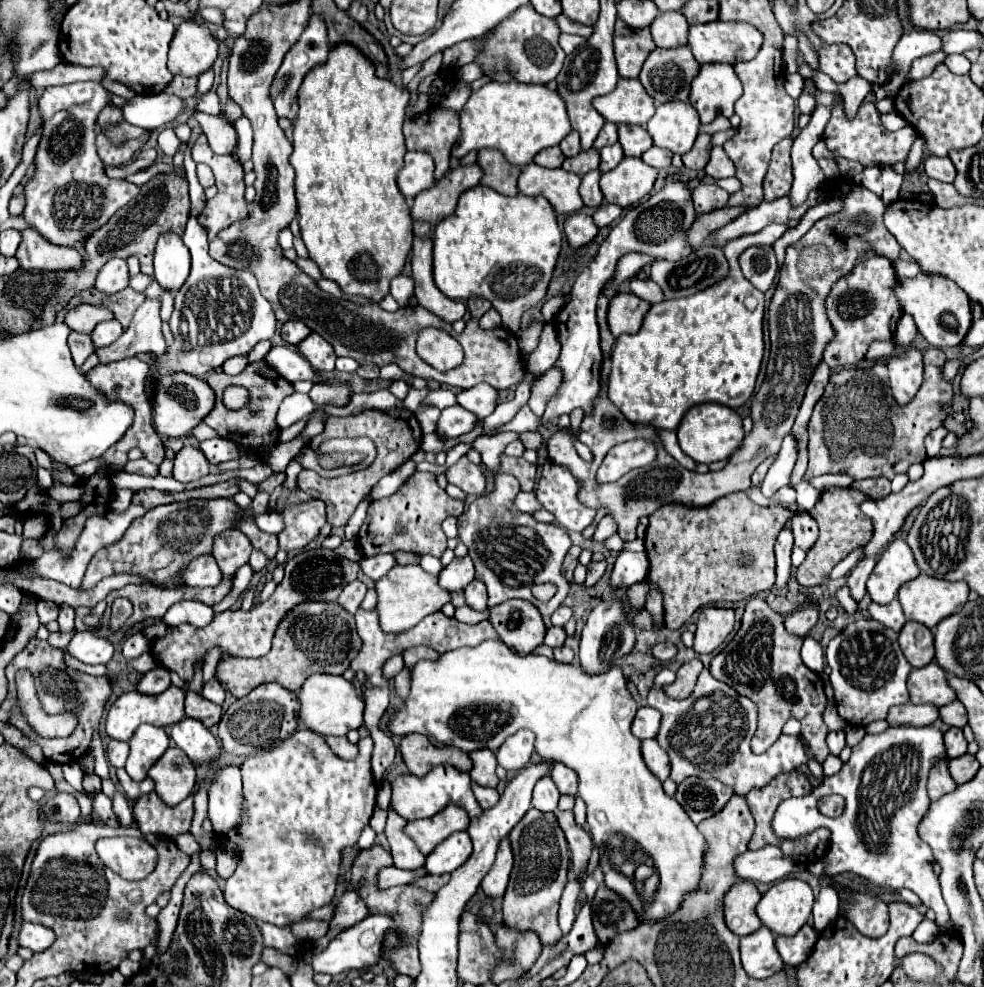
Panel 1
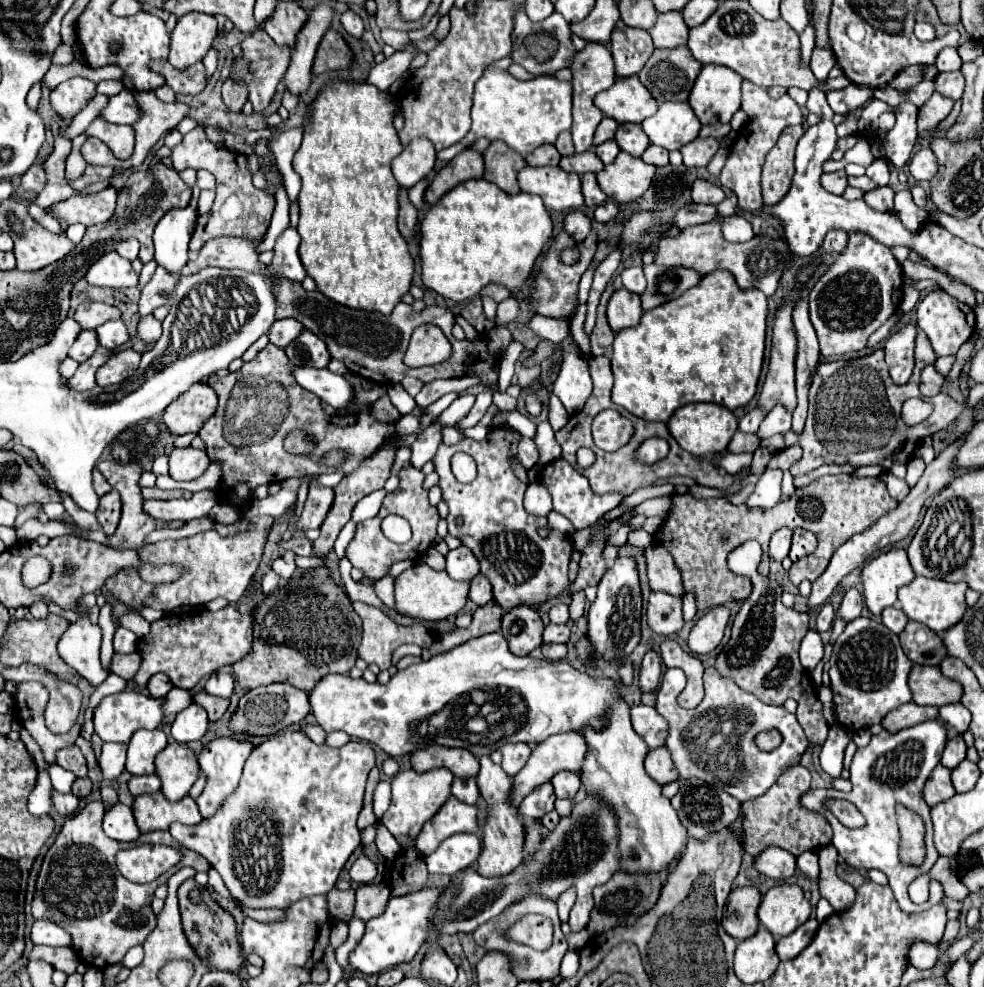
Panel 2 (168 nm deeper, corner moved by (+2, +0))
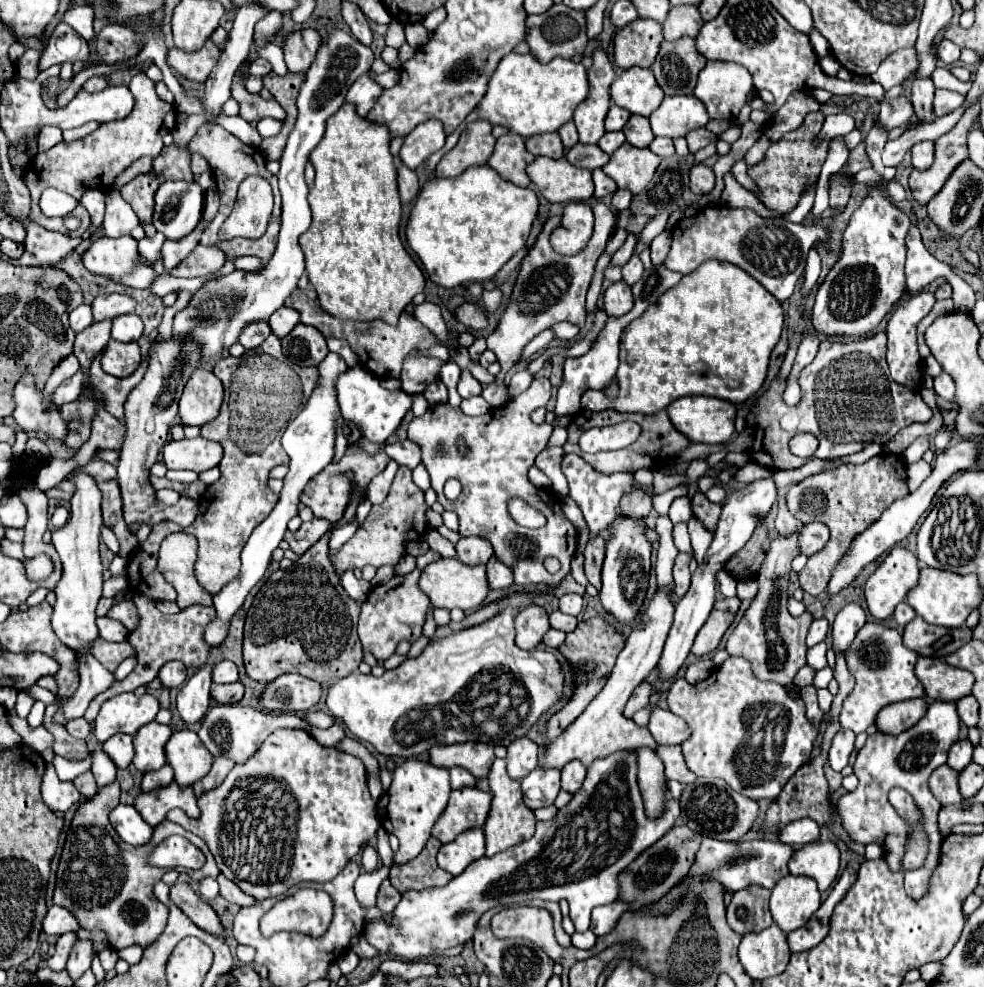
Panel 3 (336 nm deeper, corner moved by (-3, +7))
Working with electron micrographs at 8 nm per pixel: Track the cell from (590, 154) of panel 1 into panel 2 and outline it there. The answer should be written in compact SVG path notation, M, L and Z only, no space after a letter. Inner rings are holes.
M586 150L582 154L572 154L572 156L566 156L560 160L560 168L566 170L566 172L574 172L574 174L586 174L586 172L600 172L604 168L602 160L592 152L592 150Z

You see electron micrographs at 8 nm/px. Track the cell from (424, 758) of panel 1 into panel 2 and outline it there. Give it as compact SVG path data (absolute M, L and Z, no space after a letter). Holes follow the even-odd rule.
M426 746L424 750L416 750L412 752L412 768L416 772L428 772L434 768L448 768L456 778L474 778L480 770L478 758L462 748L444 748L444 746Z

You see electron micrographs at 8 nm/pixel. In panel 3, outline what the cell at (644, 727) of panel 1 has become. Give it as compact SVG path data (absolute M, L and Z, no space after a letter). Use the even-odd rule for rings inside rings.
M649 705L651 717L647 729L651 731L657 745L679 745L689 737L687 723L673 715L669 709L661 709L659 705Z

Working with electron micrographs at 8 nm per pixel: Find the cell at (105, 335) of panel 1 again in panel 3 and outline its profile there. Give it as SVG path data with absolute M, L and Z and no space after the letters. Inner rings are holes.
M119 315L117 319L113 319L113 329L111 329L111 337L115 341L121 343L129 343L129 341L137 341L143 333L143 321L135 315Z

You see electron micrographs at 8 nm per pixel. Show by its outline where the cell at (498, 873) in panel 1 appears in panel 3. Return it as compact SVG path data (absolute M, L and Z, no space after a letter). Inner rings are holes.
M505 759L493 761L493 767L491 767L487 779L489 779L493 801L491 801L491 811L489 811L489 817L487 817L483 831L485 831L485 839L487 839L487 857L493 857L501 851L507 851L509 847L515 847L517 843L523 843L525 839L531 839L533 833L535 833L537 819L535 819L533 811L521 799L519 781L515 781L507 775Z

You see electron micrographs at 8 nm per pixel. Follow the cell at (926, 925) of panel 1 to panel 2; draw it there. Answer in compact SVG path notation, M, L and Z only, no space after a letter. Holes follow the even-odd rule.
M916 942L910 950L910 964L918 970L926 970L932 968L938 960L938 948L926 942Z

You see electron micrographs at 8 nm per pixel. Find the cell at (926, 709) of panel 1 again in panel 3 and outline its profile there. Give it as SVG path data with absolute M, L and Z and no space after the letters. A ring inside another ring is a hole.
M909 699L905 703L893 703L889 707L883 707L883 711L877 715L877 727L883 733L899 735L913 727L927 711L929 701L923 699Z

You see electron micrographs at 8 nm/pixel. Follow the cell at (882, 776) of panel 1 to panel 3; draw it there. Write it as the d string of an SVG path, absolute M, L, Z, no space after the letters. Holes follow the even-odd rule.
M933 701L925 713L925 717L899 735L885 735L881 731L867 737L867 743L861 747L855 759L855 775L859 777L859 785L855 791L845 793L837 801L837 813L841 817L843 829L849 833L851 841L869 845L877 843L883 849L883 859L887 861L891 871L901 869L901 857L903 857L903 843L907 837L907 825L899 815L895 815L895 809L891 807L887 795L893 787L903 787L909 791L915 799L915 803L921 807L925 817L925 829L929 835L929 855L921 869L907 871L905 873L905 893L911 899L921 899L929 891L929 875L937 869L939 857L941 857L941 843L943 835L937 827L937 813L941 809L941 803L931 795L927 787L927 779L947 761L949 747L959 739L959 715L955 709L955 703L947 701Z

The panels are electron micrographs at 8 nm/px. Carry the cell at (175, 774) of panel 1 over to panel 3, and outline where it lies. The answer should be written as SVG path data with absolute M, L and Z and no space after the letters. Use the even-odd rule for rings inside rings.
M181 729L171 735L165 745L167 763L175 771L175 783L179 787L189 787L195 781L203 779L213 763L211 753L203 747L197 733Z

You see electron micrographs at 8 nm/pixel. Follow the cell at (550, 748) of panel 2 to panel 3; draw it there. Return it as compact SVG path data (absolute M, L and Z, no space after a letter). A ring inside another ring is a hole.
M667 589L657 591L653 601L649 603L647 611L643 615L639 615L639 621L635 623L635 627L633 627L623 651L617 657L617 663L613 667L613 673L609 675L607 685L589 703L589 707L553 743L543 747L541 761L539 761L541 767L557 767L557 769L561 769L565 763L569 763L573 759L579 759L585 767L589 767L595 759L607 757L607 755L611 755L615 751L621 751L621 749L629 751L629 749L641 747L641 745L647 745L651 749L657 747L657 743L651 737L649 729L647 727L637 727L633 723L633 719L627 719L623 715L623 709L625 709L625 703L629 701L633 689L641 681L645 681L649 671L659 663L667 633L669 633L671 623L673 623L673 611L675 611L673 599L669 597Z

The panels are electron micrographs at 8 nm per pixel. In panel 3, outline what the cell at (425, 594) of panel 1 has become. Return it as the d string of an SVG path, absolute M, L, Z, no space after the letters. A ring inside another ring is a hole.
M441 557L433 563L429 563L423 571L421 571L421 577L419 577L419 587L421 591L425 591L425 595L431 599L431 605L433 607L443 607L443 609L477 609L487 593L489 593L489 587L487 587L487 575L485 575L485 565L477 565L477 567L467 567L463 565L461 561L457 559L447 559L447 557Z

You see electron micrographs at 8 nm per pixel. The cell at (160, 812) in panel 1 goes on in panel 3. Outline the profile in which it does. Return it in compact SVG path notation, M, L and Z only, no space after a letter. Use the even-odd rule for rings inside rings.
M175 783L149 791L149 793L139 793L135 797L135 809L139 811L139 815L151 825L159 825L169 809L183 809L187 811L189 817L199 817L199 807L197 807L197 797L193 793L191 787L177 787Z

